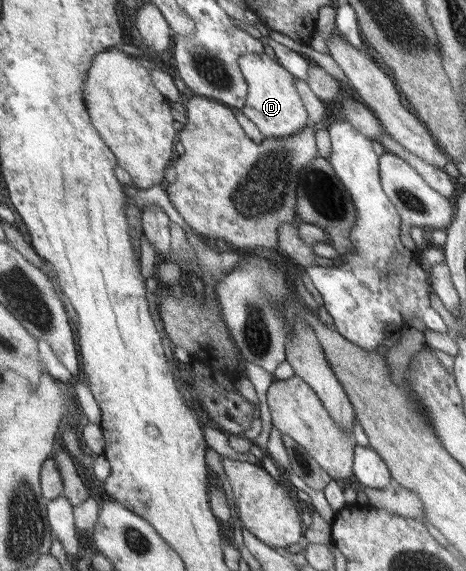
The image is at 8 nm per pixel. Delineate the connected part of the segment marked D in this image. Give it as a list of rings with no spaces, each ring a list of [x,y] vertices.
[[[265,53],[240,56],[237,65],[248,84],[244,106],[239,110],[257,125],[266,139],[277,139],[297,133],[306,122],[306,110],[295,86],[295,78],[276,59]]]

